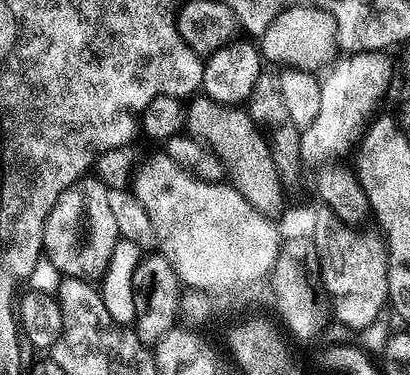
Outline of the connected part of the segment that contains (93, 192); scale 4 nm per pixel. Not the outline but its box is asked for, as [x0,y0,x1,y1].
[42,176,119,280]

